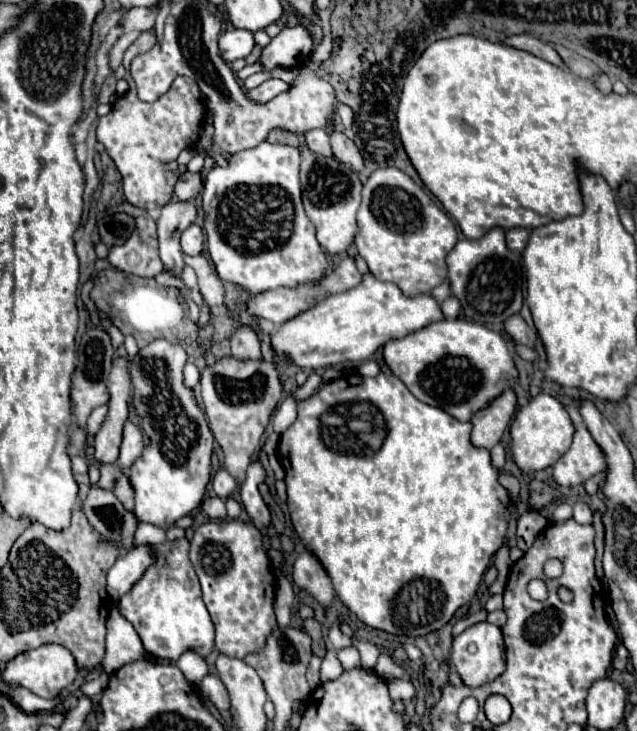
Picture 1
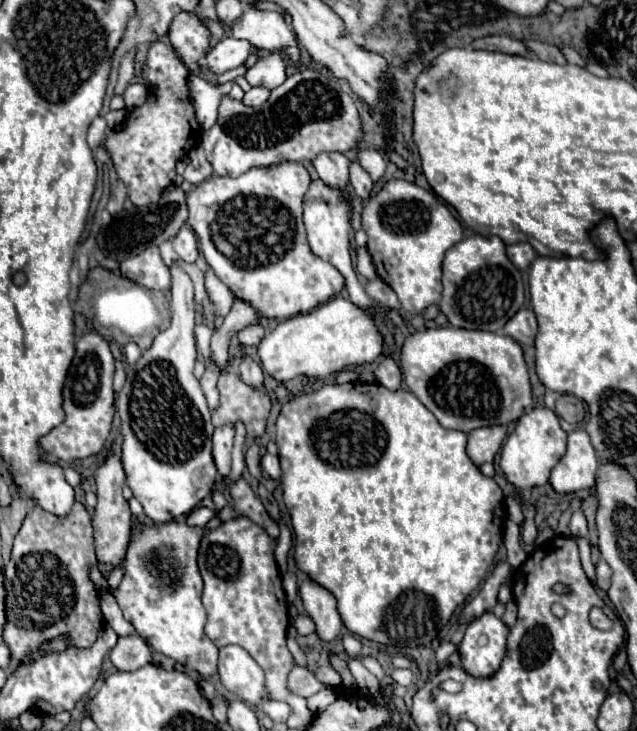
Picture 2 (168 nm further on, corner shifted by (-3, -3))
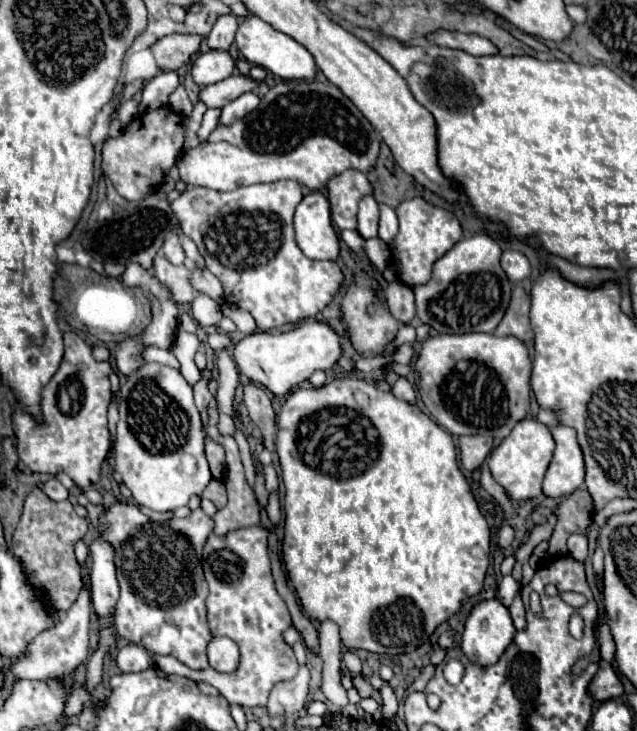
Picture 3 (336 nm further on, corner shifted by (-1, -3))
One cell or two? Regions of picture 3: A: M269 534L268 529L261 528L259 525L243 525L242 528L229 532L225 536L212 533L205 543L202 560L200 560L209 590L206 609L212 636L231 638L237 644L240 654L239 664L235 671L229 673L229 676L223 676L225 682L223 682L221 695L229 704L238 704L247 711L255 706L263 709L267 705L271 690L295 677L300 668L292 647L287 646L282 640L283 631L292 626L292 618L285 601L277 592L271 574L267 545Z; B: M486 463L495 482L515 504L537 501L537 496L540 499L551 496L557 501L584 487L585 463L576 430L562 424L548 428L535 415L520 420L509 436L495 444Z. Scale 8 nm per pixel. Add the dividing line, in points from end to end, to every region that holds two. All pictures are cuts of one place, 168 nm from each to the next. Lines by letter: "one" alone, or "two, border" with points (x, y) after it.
A: one
B: two, border (549, 428), (548, 431), (555, 446), (541, 483), (541, 494), (543, 497)

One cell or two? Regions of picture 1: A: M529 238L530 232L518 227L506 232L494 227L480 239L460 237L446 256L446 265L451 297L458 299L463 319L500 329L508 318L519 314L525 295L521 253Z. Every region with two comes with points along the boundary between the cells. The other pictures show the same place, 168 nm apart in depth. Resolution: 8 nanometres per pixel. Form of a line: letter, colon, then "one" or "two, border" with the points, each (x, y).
A: two, border (505, 232), (504, 240), (506, 245), (520, 254)

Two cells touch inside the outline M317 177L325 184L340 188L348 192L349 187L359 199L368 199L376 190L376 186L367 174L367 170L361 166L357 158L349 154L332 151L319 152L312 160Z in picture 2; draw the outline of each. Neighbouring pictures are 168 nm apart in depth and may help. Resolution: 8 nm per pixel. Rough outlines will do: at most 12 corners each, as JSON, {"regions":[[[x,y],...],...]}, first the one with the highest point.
{"regions":[[[319,152],[312,165],[325,184],[348,192],[349,154]],[[357,158],[348,165],[349,187],[368,199],[376,186]]]}

